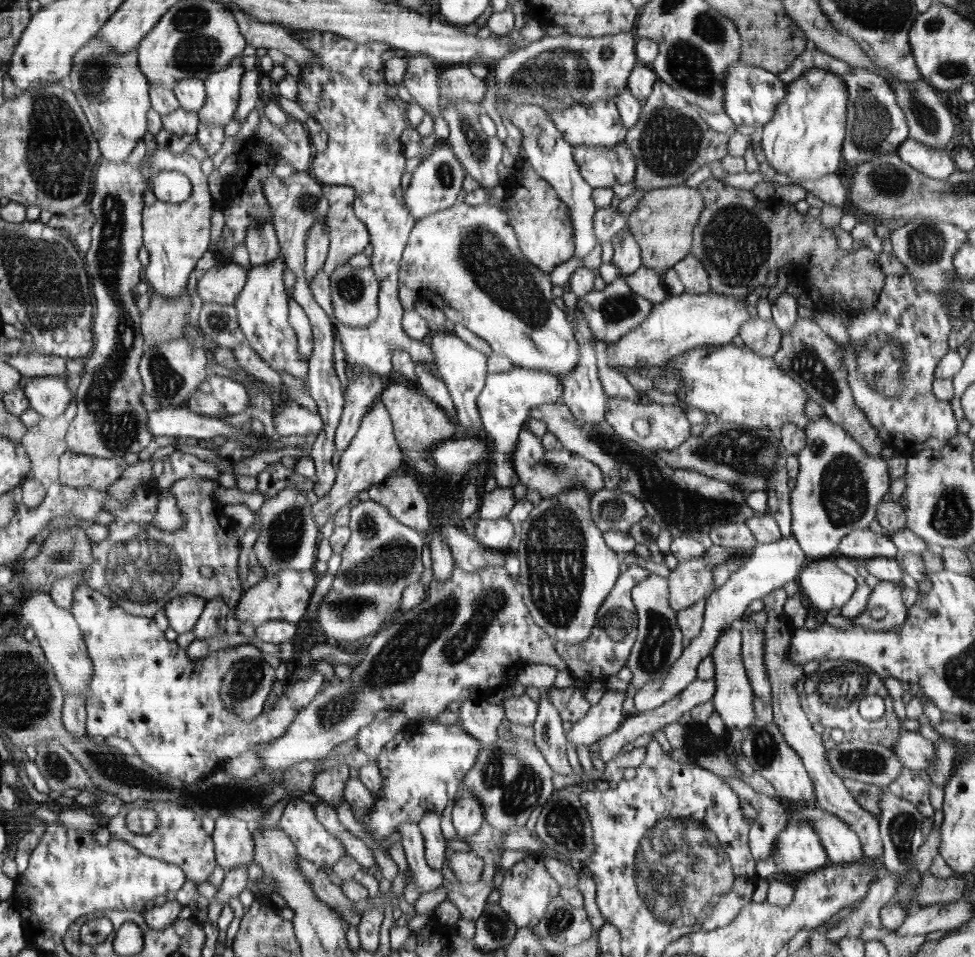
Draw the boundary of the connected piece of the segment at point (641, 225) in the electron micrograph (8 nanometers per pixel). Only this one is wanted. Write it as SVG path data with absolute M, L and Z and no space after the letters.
M685 184L648 191L635 211L627 217L629 231L642 249L643 266L662 274L691 254L694 230L705 207L703 194Z

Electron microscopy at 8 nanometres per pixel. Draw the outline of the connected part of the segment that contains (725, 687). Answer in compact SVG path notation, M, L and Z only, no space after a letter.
M738 625L730 626L716 642L714 650L710 656L716 666L716 692L711 698L715 711L724 721L726 730L731 728L739 728L742 732L747 730L747 726L751 725L756 718L752 702L754 702L754 694L751 688L750 680L746 676L744 670L743 657L741 656L742 638Z

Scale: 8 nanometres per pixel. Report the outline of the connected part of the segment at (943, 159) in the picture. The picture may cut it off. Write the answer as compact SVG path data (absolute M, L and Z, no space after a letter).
M909 136L898 148L898 157L932 180L948 180L956 166L944 148L930 148Z

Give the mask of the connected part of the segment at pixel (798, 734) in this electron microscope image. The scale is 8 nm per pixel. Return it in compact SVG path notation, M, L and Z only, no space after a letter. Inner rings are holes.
M779 588L763 598L764 611L768 618L766 627L763 629L764 634L764 665L766 665L766 674L772 686L772 704L773 722L777 724L780 732L786 738L786 742L796 754L805 770L812 779L815 788L816 806L837 816L842 822L846 823L862 845L863 856L868 860L876 860L882 862L883 842L879 831L878 816L874 816L871 812L864 810L850 791L845 787L843 780L830 768L828 760L826 760L826 748L824 748L821 734L816 733L812 729L812 724L808 721L806 714L800 707L800 696L796 691L796 683L805 677L803 665L796 665L788 659L788 650L792 644L792 636L796 634L796 626L794 622L784 614L784 604L789 596L783 588Z

